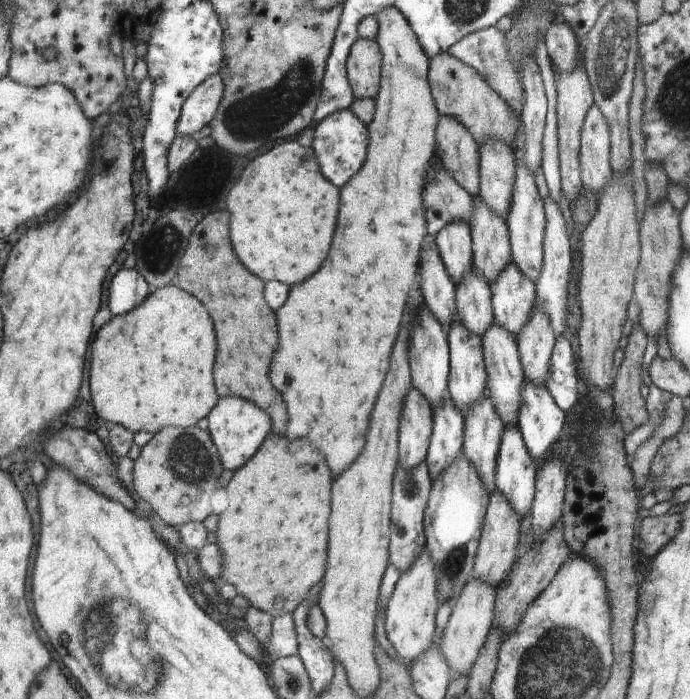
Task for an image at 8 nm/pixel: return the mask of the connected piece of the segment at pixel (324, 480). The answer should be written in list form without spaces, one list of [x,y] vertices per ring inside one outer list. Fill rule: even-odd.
[[[271,434],[266,439],[266,448],[262,448],[262,452],[258,452],[258,456],[253,458],[254,460],[250,460],[250,464],[246,464],[246,468],[240,468],[240,470],[234,472],[234,476],[232,476],[226,487],[230,504],[219,515],[218,528],[216,530],[216,546],[219,548],[219,553],[222,554],[222,574],[220,574],[220,577],[224,578],[229,584],[232,584],[236,588],[238,595],[248,600],[250,606],[276,617],[297,611],[302,605],[302,600],[309,596],[310,590],[325,578],[326,564],[329,560],[328,516],[330,516],[330,512],[333,510],[332,474],[330,474],[330,470],[326,466],[324,456],[306,438],[290,442],[290,440],[286,440],[285,436]]]

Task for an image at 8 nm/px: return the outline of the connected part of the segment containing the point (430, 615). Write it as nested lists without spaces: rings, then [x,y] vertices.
[[[424,549],[418,554],[418,560],[408,572],[401,572],[396,589],[390,594],[390,600],[386,602],[384,614],[386,616],[386,636],[392,644],[396,654],[406,662],[416,660],[420,654],[424,654],[436,634],[436,612],[439,608],[437,587],[437,569],[430,552]]]

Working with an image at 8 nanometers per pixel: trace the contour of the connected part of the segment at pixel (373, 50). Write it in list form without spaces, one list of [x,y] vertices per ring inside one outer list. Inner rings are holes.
[[[358,38],[350,52],[347,80],[356,100],[376,100],[384,58],[376,40]]]

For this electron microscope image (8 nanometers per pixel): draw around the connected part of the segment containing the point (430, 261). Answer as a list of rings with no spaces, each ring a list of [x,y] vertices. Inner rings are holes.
[[[434,242],[422,250],[420,290],[424,296],[424,306],[434,314],[434,318],[449,327],[456,316],[456,290]]]

